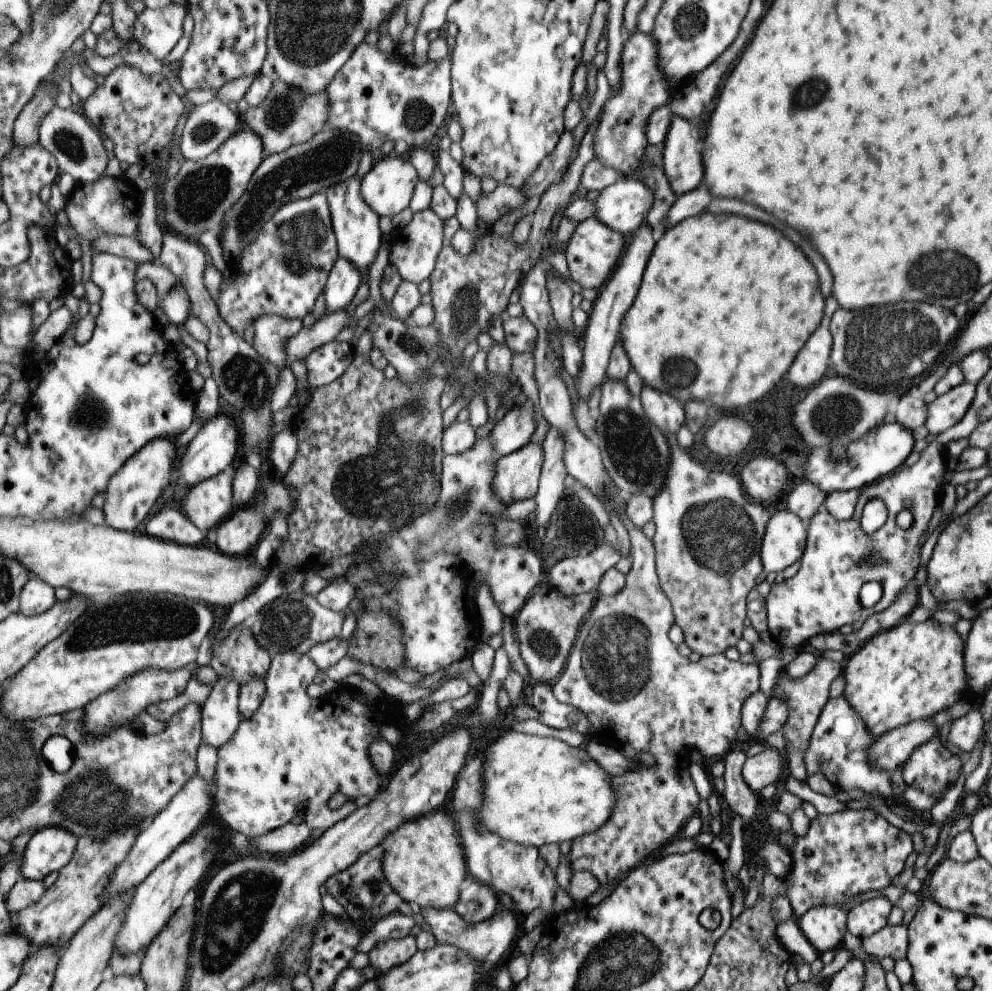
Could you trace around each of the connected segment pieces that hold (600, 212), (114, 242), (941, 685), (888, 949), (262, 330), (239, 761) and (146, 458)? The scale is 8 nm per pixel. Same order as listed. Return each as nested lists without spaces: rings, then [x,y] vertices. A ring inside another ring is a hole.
[[[625,176],[599,191],[599,195],[593,203],[594,212],[591,217],[621,234],[631,234],[650,215],[651,201],[652,192],[645,183],[642,183],[638,178]]]
[[[101,235],[94,241],[90,241],[90,245],[95,252],[123,257],[136,265],[156,262],[156,258],[150,254],[147,248],[141,246],[135,237]]]
[[[927,619],[921,623],[906,623],[901,622],[893,628],[878,632],[875,636],[868,638],[849,658],[845,658],[842,663],[842,675],[844,678],[844,685],[842,690],[843,698],[848,702],[849,706],[855,711],[855,714],[861,718],[866,729],[873,737],[881,736],[884,732],[893,730],[898,726],[921,719],[929,719],[935,713],[944,711],[959,700],[959,694],[966,686],[966,676],[963,670],[963,638],[961,638],[956,630],[951,625],[942,625]]]
[[[886,924],[860,942],[864,952],[877,959],[889,956],[895,962],[906,958],[908,936],[905,925]]]
[[[265,313],[253,321],[253,343],[255,352],[281,369],[284,366],[284,344],[306,325],[306,321],[288,319],[276,314]]]
[[[295,651],[278,652],[270,657],[270,665],[268,666],[267,672],[264,676],[264,695],[259,703],[259,706],[252,712],[252,715],[246,719],[240,719],[235,732],[231,735],[231,738],[223,743],[216,750],[216,771],[214,776],[216,792],[213,798],[213,806],[215,806],[215,812],[217,812],[218,821],[222,824],[223,828],[233,830],[235,833],[241,833],[248,839],[258,838],[258,836],[265,835],[267,831],[275,830],[278,826],[288,823],[291,818],[295,815],[296,810],[301,810],[303,813],[302,819],[306,825],[312,828],[321,828],[321,830],[330,827],[342,818],[349,816],[356,808],[354,803],[355,798],[358,796],[368,796],[372,799],[384,786],[388,775],[381,776],[377,773],[377,770],[371,764],[367,748],[372,738],[379,737],[379,727],[383,723],[376,723],[373,718],[373,711],[376,706],[388,708],[387,702],[384,698],[367,699],[365,696],[361,696],[358,693],[356,696],[338,692],[335,696],[331,697],[330,694],[321,695],[316,699],[312,699],[311,696],[307,695],[307,685],[311,684],[312,677],[316,676],[316,666],[308,659],[305,653],[298,653]],[[335,792],[341,792],[345,796],[346,800],[341,804],[339,809],[331,810],[327,808],[327,800]]]
[[[161,437],[145,443],[133,453],[108,480],[102,507],[104,524],[118,531],[135,532],[137,526],[147,518],[151,506],[159,498],[163,488],[171,482],[171,470],[178,462],[175,438]]]

